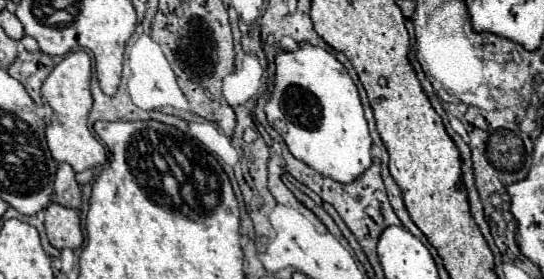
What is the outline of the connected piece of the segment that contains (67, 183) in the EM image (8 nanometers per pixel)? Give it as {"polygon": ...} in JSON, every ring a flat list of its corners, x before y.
{"polygon":[[59,164,57,178,55,178,55,196,63,196,63,194,69,194,71,198,53,198,53,200,61,206,69,206,75,210,81,208,81,204,83,204,81,202,81,188,75,182,75,172,69,164]]}

